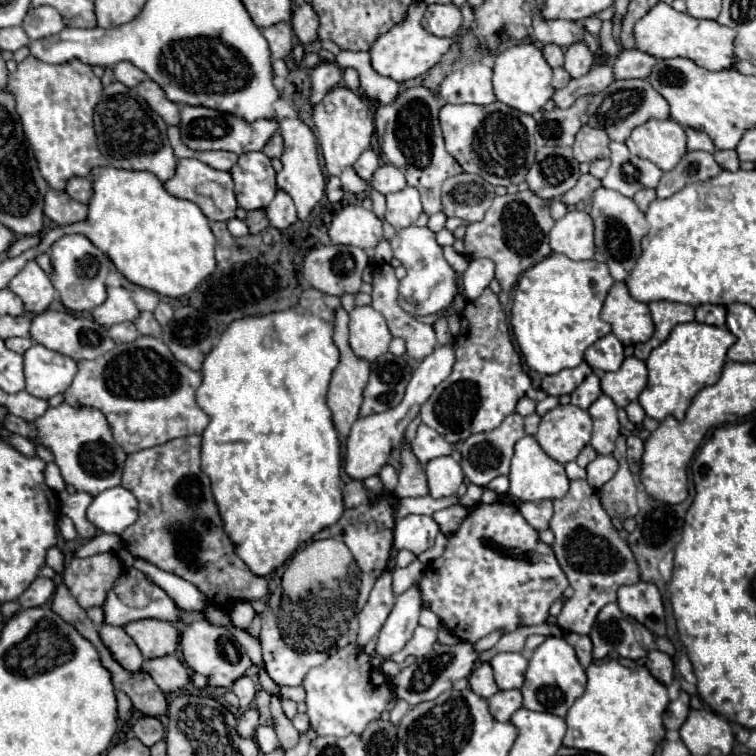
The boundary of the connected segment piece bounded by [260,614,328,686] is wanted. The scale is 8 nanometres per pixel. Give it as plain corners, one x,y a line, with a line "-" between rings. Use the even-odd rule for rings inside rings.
276,614
274,624
268,624
262,620
260,642
262,642
262,656
264,656
266,672
280,686
300,686
306,672
312,666
318,666
328,658
328,652
320,652
320,654
318,652
316,654
294,652
282,640
282,634
278,628
278,614

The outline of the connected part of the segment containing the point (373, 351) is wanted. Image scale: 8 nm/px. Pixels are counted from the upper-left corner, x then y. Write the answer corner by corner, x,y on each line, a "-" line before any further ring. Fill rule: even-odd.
372,306
354,308
350,312
350,346
356,356
374,362
378,356
388,352
392,334
386,320

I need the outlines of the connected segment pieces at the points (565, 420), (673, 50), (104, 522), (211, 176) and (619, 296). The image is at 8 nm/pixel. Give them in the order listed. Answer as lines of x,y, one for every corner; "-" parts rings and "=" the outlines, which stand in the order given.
558,404
542,416
536,440
540,448
560,464
576,460
578,452
590,442
590,414
574,404
=
656,4
634,26
636,48
656,58
688,58
706,70
730,70
734,68
734,30
718,24
716,20
698,20
690,14
676,12
668,4
=
108,488
98,494
88,506
88,520
102,532
122,534
138,518
136,496
122,488
=
184,158
184,160
178,160
176,174
174,174
168,182
164,182
164,188
166,188
172,196
176,196
176,198
184,198
184,200
196,202
196,204
202,208
202,212
206,214
208,220
220,220
220,222
226,222
226,220
234,218
236,208
238,208
230,172
214,170
214,168
210,168
208,164
204,164
204,162
196,160
196,158
=
624,282
612,286
602,308
602,320
612,326
614,336
618,336
624,346
646,342
654,334
648,304
634,300

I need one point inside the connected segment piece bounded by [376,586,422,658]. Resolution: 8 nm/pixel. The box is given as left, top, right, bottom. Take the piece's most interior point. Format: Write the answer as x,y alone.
398,629

